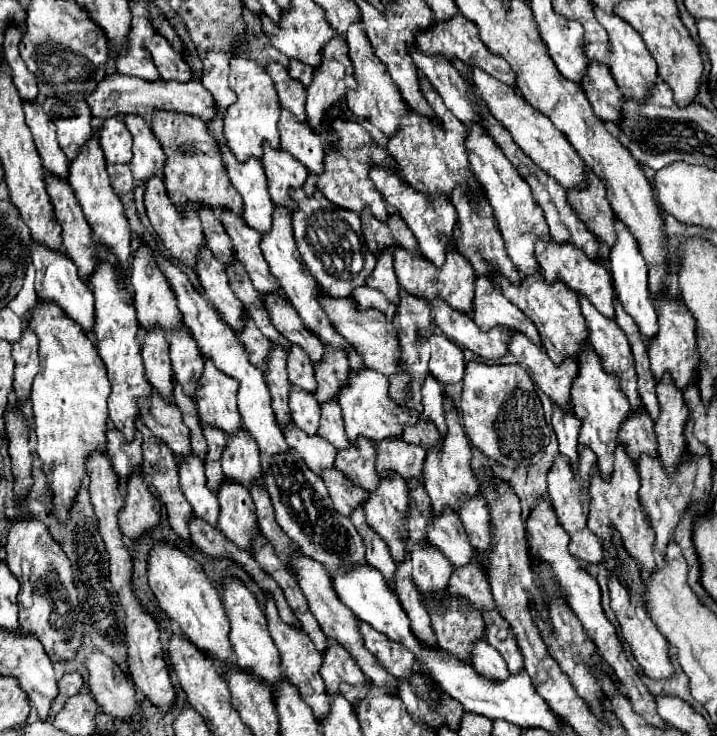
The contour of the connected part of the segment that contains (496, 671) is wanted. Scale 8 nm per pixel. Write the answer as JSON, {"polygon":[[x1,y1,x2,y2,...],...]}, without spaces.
{"polygon":[[486,640,472,642,472,664,480,674,488,674,488,678,508,678,504,658]]}

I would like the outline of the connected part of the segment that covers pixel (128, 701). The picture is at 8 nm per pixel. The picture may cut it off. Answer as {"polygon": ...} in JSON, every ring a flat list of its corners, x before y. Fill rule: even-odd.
{"polygon":[[94,650,86,658,86,670,88,686,106,714,116,718,128,718,136,714,136,690,132,682,126,678,126,674,118,668,118,664]]}

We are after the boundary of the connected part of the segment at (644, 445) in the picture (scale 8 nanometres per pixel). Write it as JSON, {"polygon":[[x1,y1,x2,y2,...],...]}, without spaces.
{"polygon":[[644,408,632,410,628,418,624,418,624,422,620,424,618,438,620,442,626,444,626,450,634,460,638,460,640,454,658,456,658,446,656,446,656,436,652,426,654,422]]}

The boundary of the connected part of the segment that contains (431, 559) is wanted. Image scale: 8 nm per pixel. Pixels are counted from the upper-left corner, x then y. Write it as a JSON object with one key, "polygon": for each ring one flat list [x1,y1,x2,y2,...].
{"polygon":[[414,544,412,546,412,576,420,592,442,596,448,588,452,564,436,546]]}

